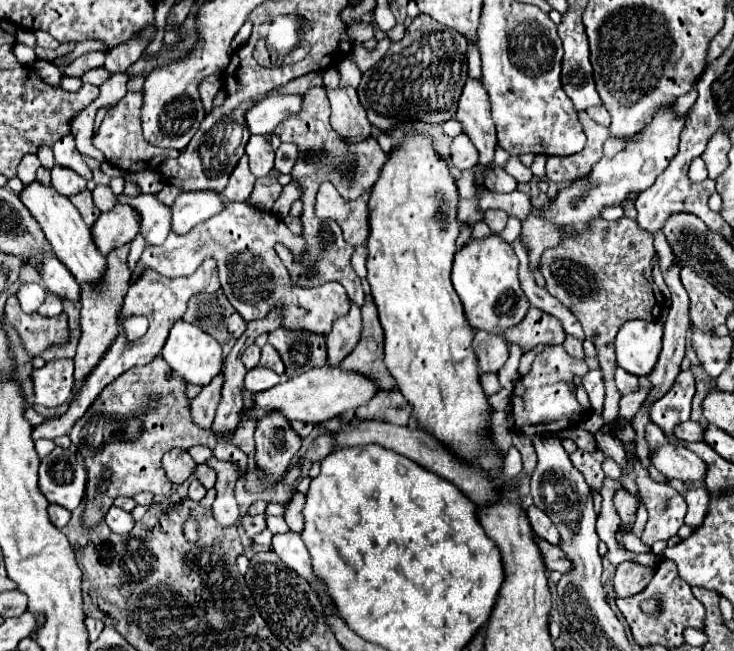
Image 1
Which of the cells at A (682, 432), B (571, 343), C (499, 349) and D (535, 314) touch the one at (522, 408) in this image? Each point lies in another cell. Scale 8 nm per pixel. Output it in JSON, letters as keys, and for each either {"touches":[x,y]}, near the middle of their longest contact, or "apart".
{"A":"apart","B":{"touches":[570,355]},"C":"apart","D":{"touches":[554,345]}}

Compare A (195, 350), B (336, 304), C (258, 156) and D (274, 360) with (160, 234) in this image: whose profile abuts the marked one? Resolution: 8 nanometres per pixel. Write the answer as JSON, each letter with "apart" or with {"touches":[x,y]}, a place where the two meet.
{"A":"apart","B":{"touches":[160,244]},"C":"apart","D":"apart"}

